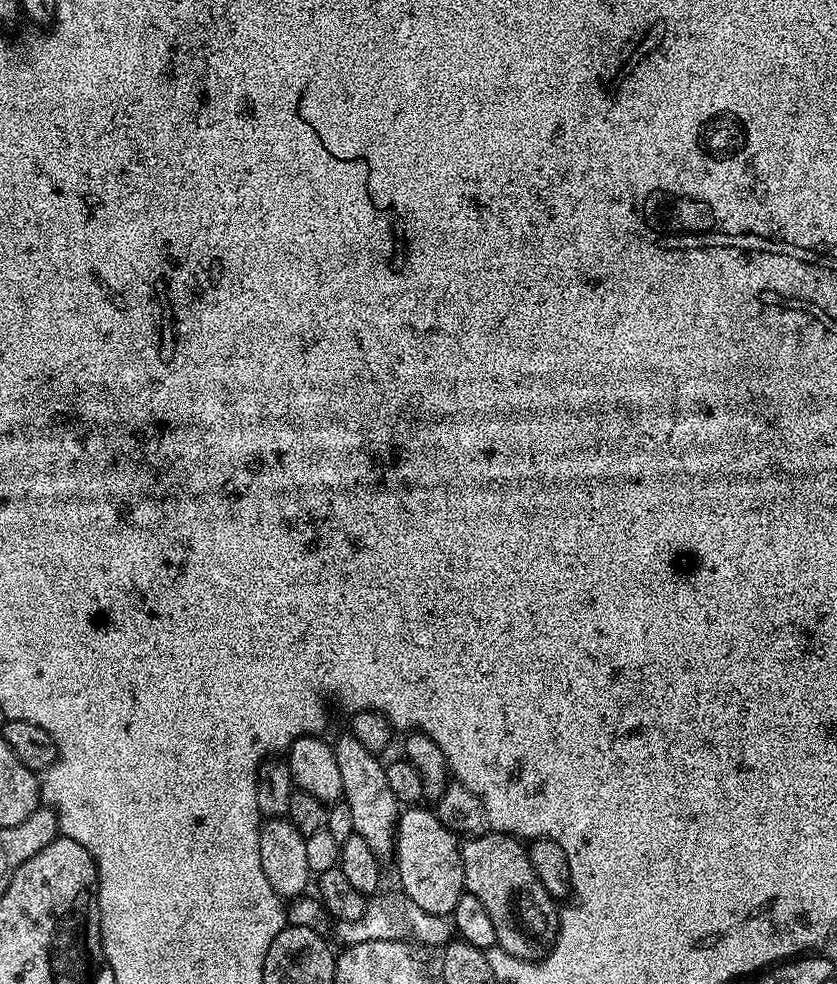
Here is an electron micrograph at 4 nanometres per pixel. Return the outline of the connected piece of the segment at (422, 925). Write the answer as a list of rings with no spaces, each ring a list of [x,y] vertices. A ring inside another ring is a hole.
[[[394,889],[394,892],[386,894],[386,892],[377,893],[371,897],[366,904],[366,908],[356,921],[337,921],[336,936],[342,942],[341,945],[350,946],[358,942],[370,941],[388,941],[388,940],[403,940],[405,942],[413,942],[419,944],[422,942],[426,946],[437,946],[442,948],[452,941],[455,937],[455,925],[449,917],[430,914],[429,911],[422,910],[420,906],[412,898],[406,895],[401,889]]]

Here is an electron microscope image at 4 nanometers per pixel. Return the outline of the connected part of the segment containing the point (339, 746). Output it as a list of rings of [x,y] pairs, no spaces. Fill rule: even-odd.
[[[350,734],[334,740],[334,747],[338,770],[342,773],[342,799],[350,806],[356,835],[366,838],[370,850],[374,850],[377,858],[391,857],[396,851],[396,822],[400,818],[402,805],[396,799],[394,790],[390,790],[390,782],[386,782],[386,767],[383,763],[380,764],[381,757],[366,750],[366,746],[362,746],[362,742]]]

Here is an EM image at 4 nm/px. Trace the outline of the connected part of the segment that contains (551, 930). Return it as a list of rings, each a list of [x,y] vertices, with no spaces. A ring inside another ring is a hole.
[[[489,830],[482,836],[467,837],[460,845],[460,857],[465,889],[486,906],[494,921],[497,945],[519,960],[540,960],[556,942],[560,908],[546,886],[538,882],[525,845],[517,837]]]

